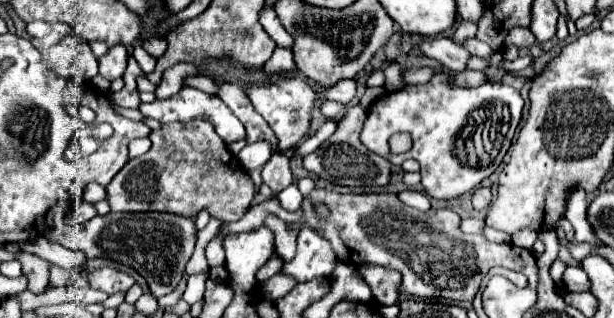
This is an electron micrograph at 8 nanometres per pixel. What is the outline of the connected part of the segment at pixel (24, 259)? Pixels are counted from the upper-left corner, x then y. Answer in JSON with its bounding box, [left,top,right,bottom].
[17,251,49,293]

